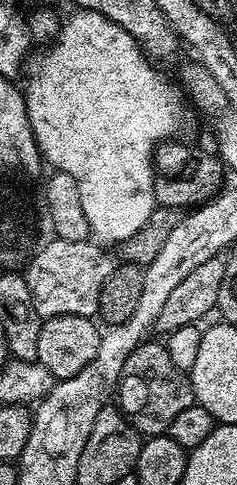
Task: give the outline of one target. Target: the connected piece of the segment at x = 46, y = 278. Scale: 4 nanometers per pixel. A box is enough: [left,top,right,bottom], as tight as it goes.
[24,238,115,319]

